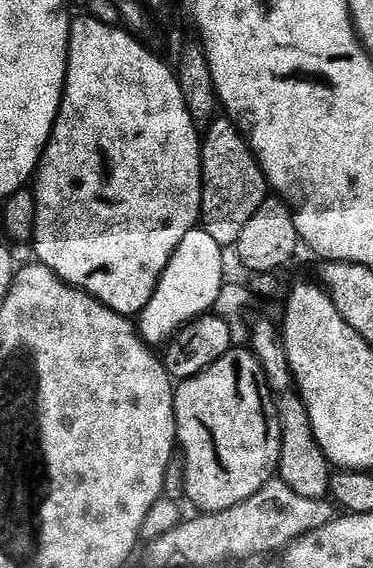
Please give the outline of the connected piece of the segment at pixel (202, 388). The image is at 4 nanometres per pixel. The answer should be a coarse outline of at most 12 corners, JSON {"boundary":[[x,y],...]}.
{"boundary":[[233,347],[174,388],[201,513],[277,475],[278,400]]}

